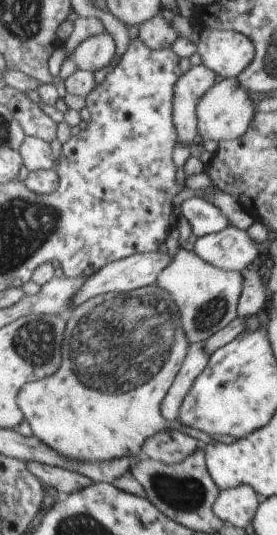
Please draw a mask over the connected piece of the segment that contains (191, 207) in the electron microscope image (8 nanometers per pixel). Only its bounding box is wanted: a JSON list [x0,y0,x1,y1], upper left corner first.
[180,196,230,237]

